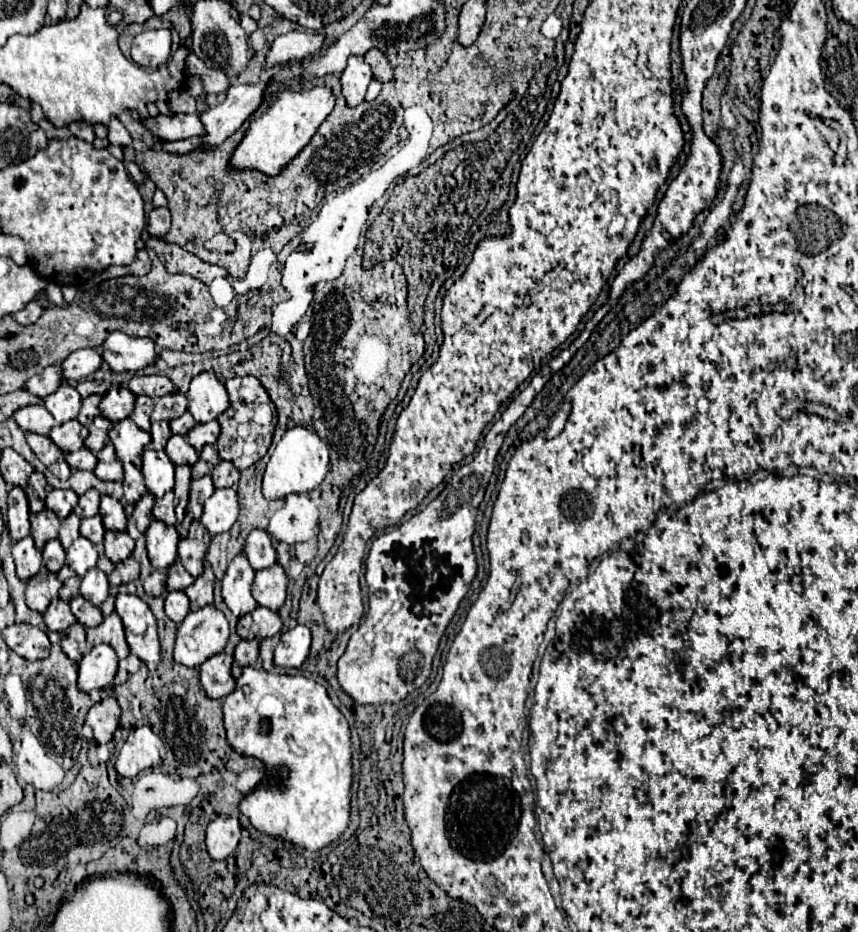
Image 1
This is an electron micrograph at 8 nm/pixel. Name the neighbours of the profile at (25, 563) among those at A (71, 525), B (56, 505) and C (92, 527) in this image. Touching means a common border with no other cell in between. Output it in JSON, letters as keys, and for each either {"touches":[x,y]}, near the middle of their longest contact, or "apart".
{"A":"apart","B":"apart","C":"apart"}

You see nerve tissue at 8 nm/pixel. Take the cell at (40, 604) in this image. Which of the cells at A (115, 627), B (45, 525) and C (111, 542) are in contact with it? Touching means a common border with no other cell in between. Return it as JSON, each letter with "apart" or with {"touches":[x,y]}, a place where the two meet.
{"A":"apart","B":"apart","C":"apart"}

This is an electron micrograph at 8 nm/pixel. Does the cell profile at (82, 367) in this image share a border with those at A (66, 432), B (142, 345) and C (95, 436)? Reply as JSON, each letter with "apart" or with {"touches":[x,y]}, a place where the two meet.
{"A":"apart","B":{"touches":[102,357]},"C":"apart"}

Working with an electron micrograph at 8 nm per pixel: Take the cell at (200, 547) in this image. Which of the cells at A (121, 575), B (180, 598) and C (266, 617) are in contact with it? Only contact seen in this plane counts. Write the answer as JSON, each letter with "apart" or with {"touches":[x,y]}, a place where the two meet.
{"A":"apart","B":"apart","C":"apart"}

